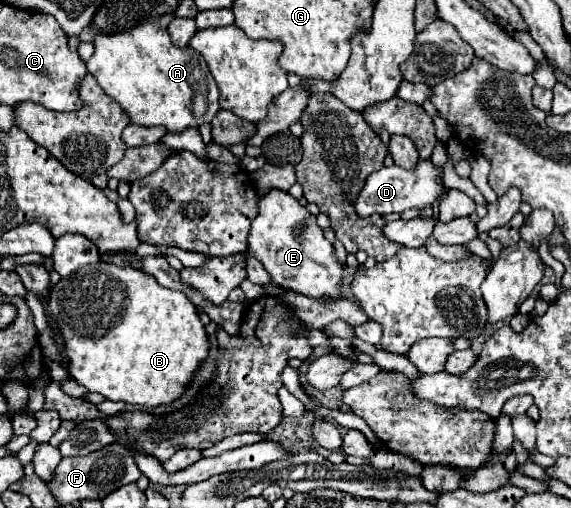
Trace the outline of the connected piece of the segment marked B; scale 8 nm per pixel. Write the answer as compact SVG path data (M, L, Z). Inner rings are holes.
M100 261L92 273L72 273L52 287L48 311L66 339L70 377L74 377L88 391L100 393L110 401L146 407L170 405L182 397L200 363L208 357L210 341L196 307L182 291L160 287L152 275L138 269L122 269Z

